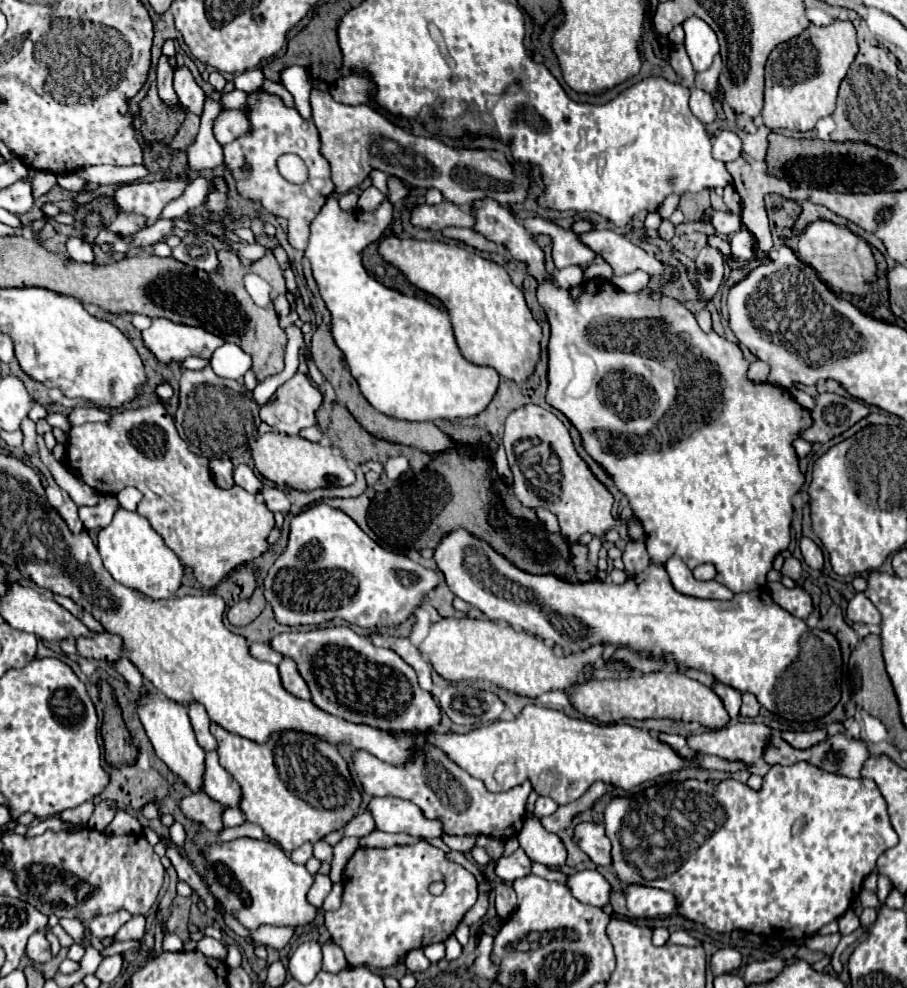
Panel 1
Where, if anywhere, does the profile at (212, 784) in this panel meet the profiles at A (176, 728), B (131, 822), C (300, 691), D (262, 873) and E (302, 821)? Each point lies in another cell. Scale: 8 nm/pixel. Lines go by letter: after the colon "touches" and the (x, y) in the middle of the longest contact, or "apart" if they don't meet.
A: touches (203, 770)
B: apart
C: apart
D: apart
E: touches (231, 776)

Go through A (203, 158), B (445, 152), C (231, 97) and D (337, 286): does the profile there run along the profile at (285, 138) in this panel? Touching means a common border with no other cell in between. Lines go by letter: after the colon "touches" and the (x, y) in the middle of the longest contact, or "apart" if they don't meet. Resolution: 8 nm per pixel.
A: touches (223, 154)
B: touches (323, 156)
C: touches (245, 102)
D: touches (313, 220)

